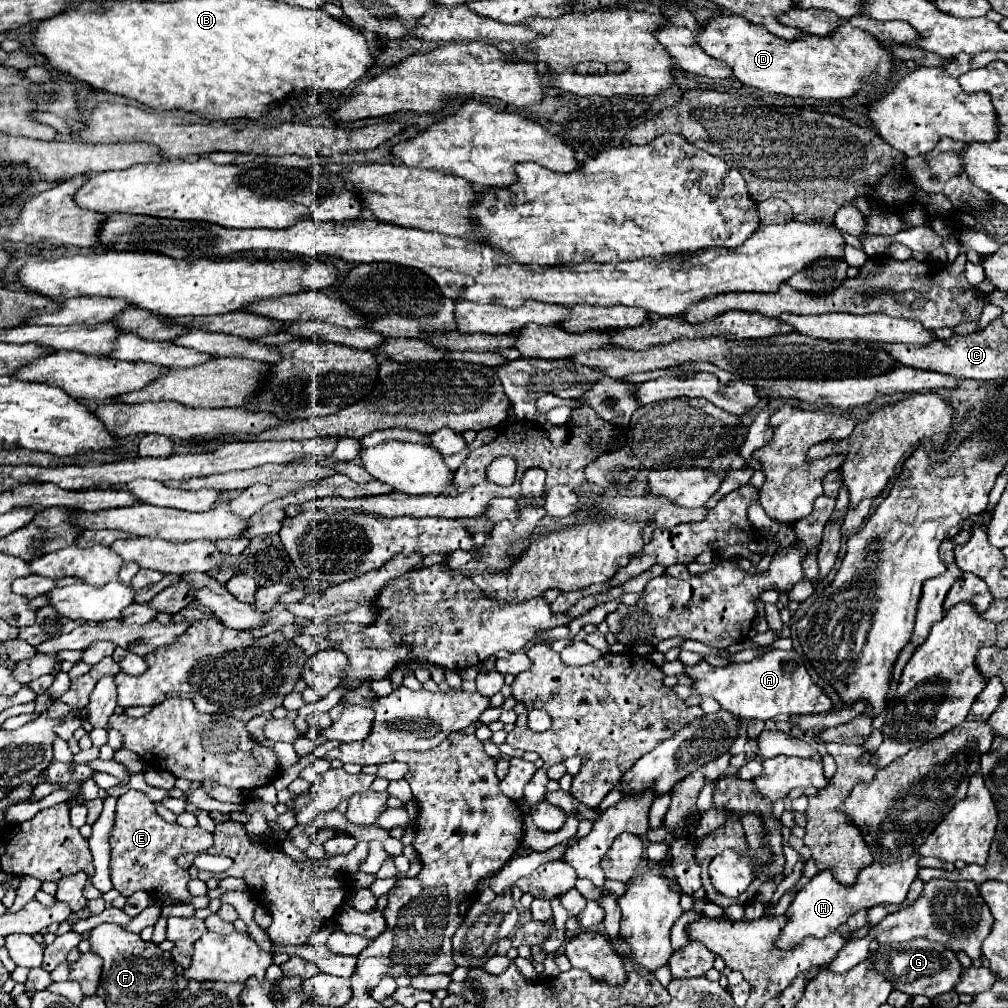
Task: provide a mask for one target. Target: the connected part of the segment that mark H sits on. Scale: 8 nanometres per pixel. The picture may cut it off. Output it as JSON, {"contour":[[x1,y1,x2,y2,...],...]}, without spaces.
{"contour":[[912,854,908,860,904,862,896,862,896,864,870,864,866,868,860,870,858,880,852,888,846,888,842,884,838,884,832,878,832,872,824,870,818,872,810,884,806,884,796,898,792,900,792,904,786,910,786,926,782,930,782,934,776,938,776,948,778,950,792,950,796,944,800,944,806,936,814,936,814,938,824,938,828,932,836,930,840,924,844,924,852,914,856,914,862,908,872,908,878,904,902,904,910,884,916,880,918,874,918,854]]}

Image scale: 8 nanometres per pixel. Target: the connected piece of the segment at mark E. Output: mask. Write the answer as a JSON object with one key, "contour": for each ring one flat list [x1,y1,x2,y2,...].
{"contour":[[130,790,116,802,116,822,110,832,110,878,114,890,130,896,138,890,148,892,152,898,170,896,176,902,190,902,194,896,188,892,190,874,176,864,176,858,188,852,204,852,214,844,214,836,200,826,182,828,180,824,164,822,154,802,138,790]]}

